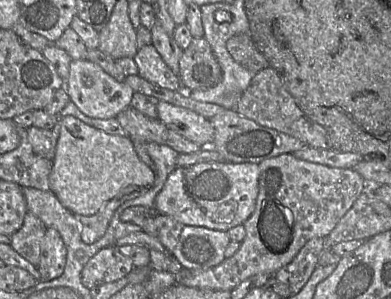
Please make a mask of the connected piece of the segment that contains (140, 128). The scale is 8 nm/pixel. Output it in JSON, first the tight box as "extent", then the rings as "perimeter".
{"extent":[116,106,168,144],"perimeter":[[[129,106],[116,116],[129,138],[165,144],[168,127],[158,118],[150,118]]]}

